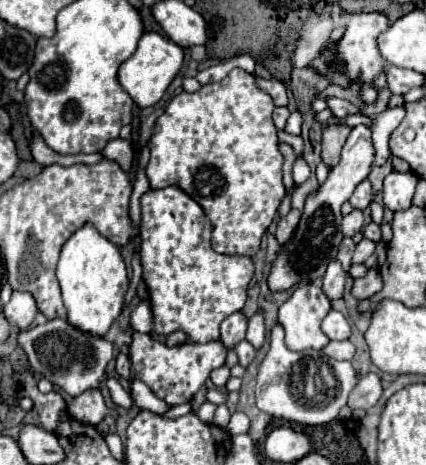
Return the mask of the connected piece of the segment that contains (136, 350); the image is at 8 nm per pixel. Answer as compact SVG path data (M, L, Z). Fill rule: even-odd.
M134 332L134 340L130 344L130 360L132 360L132 370L136 374L136 380L148 384L158 398L162 398L172 406L190 402L198 392L198 388L204 386L210 372L224 364L226 354L228 348L222 342L206 342L206 344L184 342L168 348L162 342L152 340L148 334L138 334L138 332Z

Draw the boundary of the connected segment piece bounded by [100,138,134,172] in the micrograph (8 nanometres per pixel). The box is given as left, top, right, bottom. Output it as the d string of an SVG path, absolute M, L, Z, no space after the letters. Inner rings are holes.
M110 140L102 150L100 154L106 158L106 160L112 160L112 162L118 162L118 166L122 166L122 170L130 170L132 168L132 158L134 158L134 152L132 152L132 146L130 142L126 140Z

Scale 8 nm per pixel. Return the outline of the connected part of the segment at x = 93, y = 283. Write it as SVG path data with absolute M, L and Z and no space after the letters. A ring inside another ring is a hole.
M84 224L84 228L74 232L62 246L56 276L62 288L70 326L104 338L112 322L120 316L124 296L128 292L128 274L120 256L120 248L106 240L92 224Z

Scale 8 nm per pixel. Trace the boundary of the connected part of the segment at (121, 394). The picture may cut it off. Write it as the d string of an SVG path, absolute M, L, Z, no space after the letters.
M108 376L108 378L106 378L106 386L108 386L110 394L112 394L112 400L114 400L118 406L122 406L122 408L130 408L130 406L132 406L130 394L120 386L120 382L118 382L116 378Z

